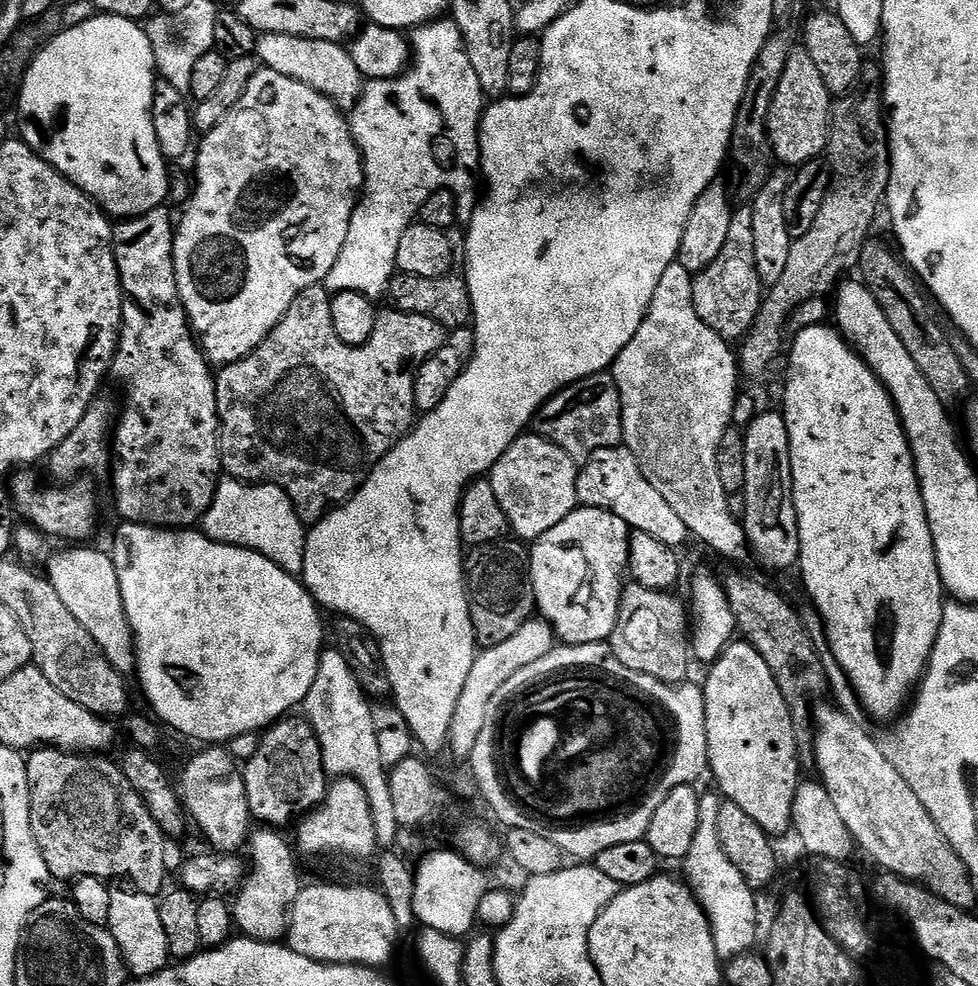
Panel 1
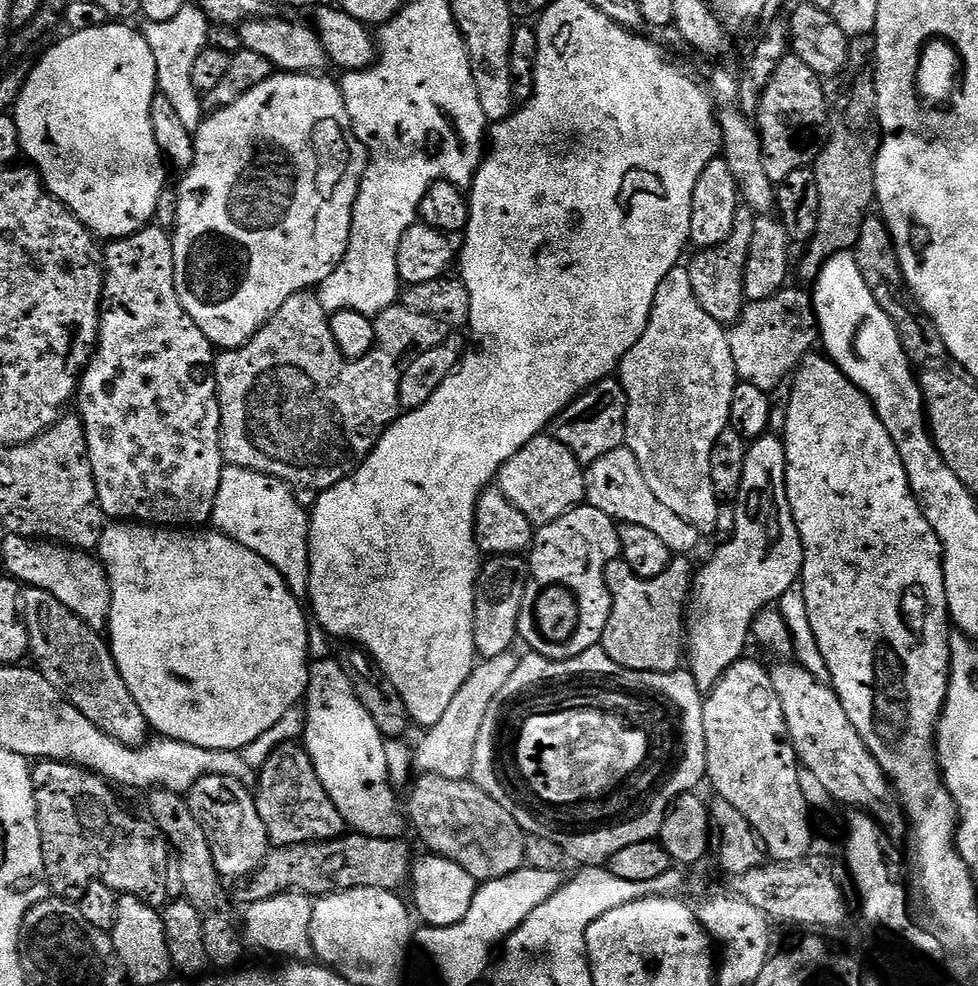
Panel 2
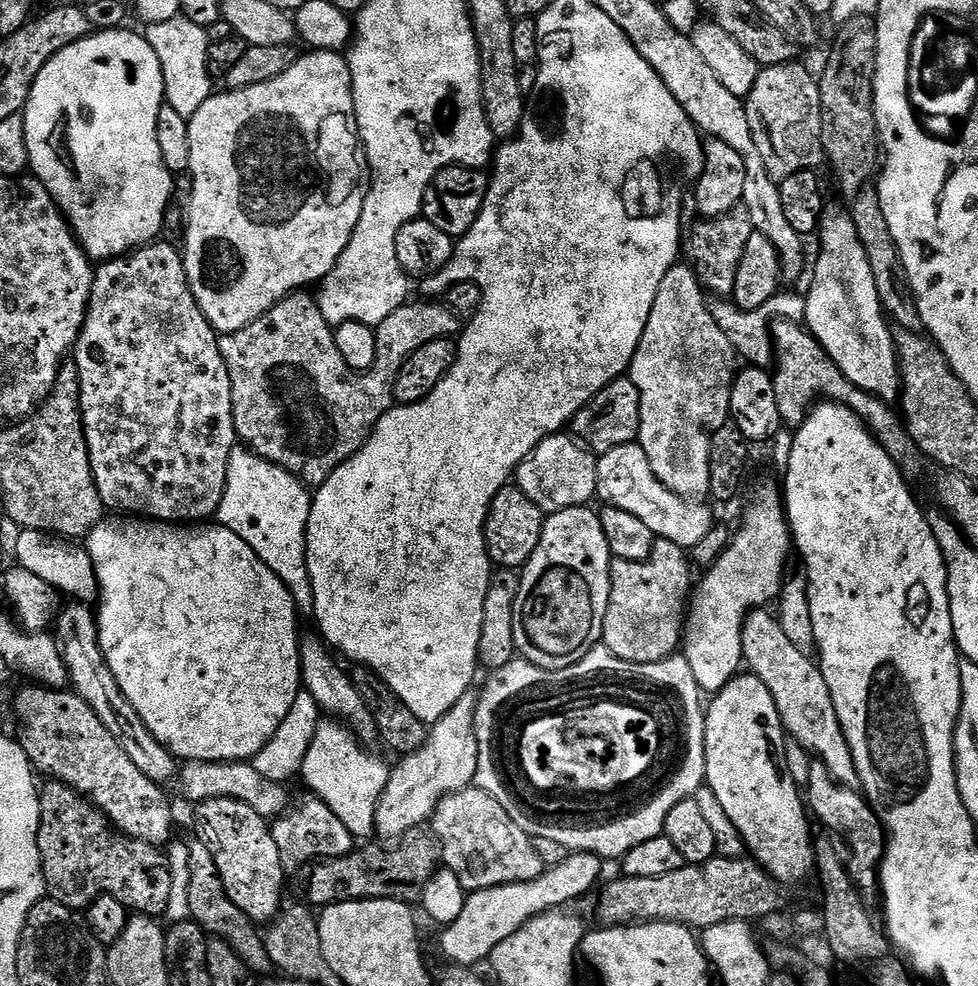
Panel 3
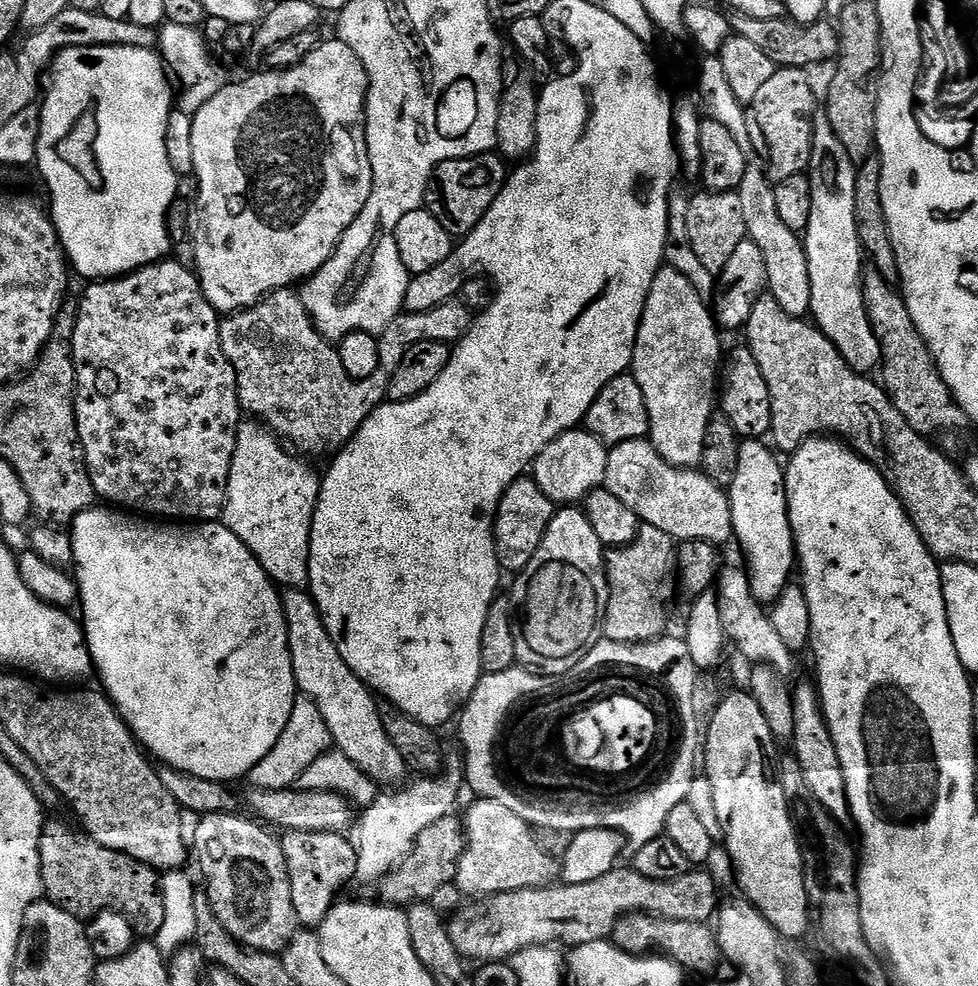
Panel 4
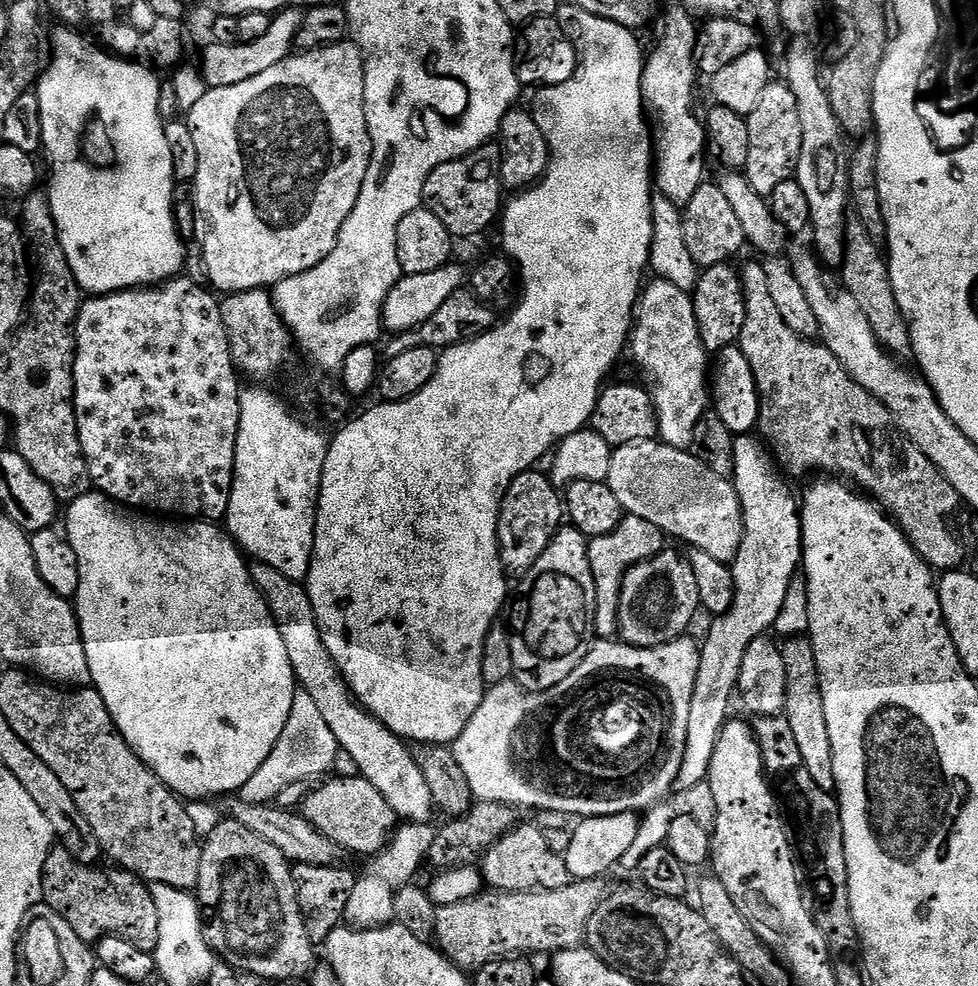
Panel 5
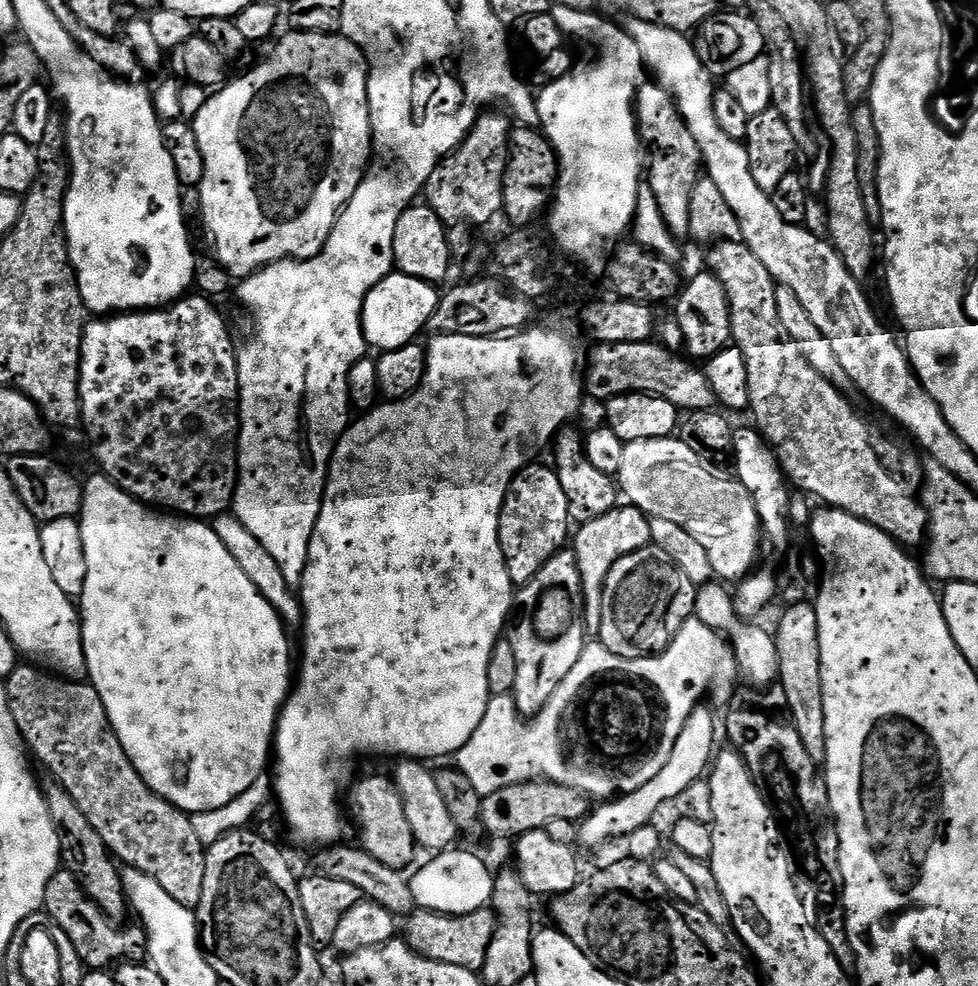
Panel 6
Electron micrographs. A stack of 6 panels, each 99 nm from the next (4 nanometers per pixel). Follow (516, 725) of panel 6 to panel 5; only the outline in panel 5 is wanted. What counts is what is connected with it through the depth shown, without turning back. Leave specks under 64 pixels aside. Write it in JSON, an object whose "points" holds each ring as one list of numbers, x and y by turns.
{"points":[[681,638,670,641,666,645,660,645,657,648,640,649,623,642,617,642,615,639,601,640,597,639,593,643,592,649,586,654,586,658,558,686,551,689,551,694,558,696,568,688,572,688,577,680,584,679,584,676,595,672,598,668,604,668,605,665,615,664,616,667,640,668,641,671,653,676,656,680,663,681,667,688,672,689,672,696,675,697,676,711,678,718,675,726,675,743,672,745,672,755,670,755,668,764,661,769,659,776,656,777,655,783,649,784,645,788,645,793,637,794,629,798,620,798,612,802,604,800,564,800,546,792,540,792,532,786,528,786,524,780,520,780,516,772,512,770,510,758,508,758,508,742,510,734,514,732,516,724,524,716,524,704,512,696,512,708,516,712,484,712,484,703,480,702,478,709,474,712,470,722,466,724,465,730,451,745,455,761,462,769,473,797,478,801,492,801,499,804,511,804,519,809,532,808,554,814,564,814,566,816,576,816,575,818,587,818,589,816,613,816,623,812,639,813,640,808,647,804,652,804,655,800,660,800,675,785,678,778,678,770,682,766,682,758,686,754,686,722,690,722,690,698,694,698,694,682,698,678,698,666,700,665,700,649,697,641]]}

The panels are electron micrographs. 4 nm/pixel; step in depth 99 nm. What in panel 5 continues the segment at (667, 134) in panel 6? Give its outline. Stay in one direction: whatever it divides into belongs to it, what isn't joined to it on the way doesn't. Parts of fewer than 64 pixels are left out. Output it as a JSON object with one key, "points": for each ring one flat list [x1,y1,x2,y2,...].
{"points":[[668,16,664,20,664,37,660,40,656,52,649,51,644,61,644,73,640,89,644,95,644,111,650,121,650,135,654,141,654,184,658,192,665,195,670,202,683,206,694,198,698,186,706,183,704,176,708,172,708,152,710,141,703,119,696,117,692,109,692,95,696,92,696,76,698,77,698,28,686,21,676,20]]}

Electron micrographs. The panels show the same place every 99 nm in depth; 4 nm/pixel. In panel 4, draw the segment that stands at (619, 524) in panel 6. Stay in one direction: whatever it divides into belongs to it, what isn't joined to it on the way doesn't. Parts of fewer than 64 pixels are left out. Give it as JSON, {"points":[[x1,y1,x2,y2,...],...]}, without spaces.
{"points":[[641,523,634,542,621,548,611,549,604,561,604,571,608,574,608,604,602,609,602,636,605,640,623,644,647,644,649,640,658,640,665,635,668,620,660,616,664,608,660,605,660,591,664,588,664,579,674,568,674,538,658,526]]}

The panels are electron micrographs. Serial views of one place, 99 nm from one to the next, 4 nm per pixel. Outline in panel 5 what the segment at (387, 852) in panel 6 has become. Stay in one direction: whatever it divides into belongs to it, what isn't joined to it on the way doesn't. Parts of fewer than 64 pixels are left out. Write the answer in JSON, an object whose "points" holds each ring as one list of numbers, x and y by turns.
{"points":[[359,774,340,776,337,780,328,778,321,788,314,787,307,793,302,805,302,815,316,831,326,834,330,842,337,844,345,853,357,852,363,858,371,858,388,843,398,824,398,815,370,786,370,782]]}

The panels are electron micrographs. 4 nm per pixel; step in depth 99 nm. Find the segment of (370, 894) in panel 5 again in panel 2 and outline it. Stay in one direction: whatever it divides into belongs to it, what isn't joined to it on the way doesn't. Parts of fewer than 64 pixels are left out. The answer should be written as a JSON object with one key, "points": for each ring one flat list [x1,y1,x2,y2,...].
{"points":[[515,651,506,654,498,654,498,658,480,660,473,668,470,678,462,682,458,694,450,702,446,714,438,718,433,728,423,733,420,745,416,744,415,771,429,776,441,776,451,780,467,780,471,774,471,767,474,764,474,750,478,741,478,734,481,733,482,724,485,721,486,712,494,698,500,693,502,686,510,679,518,663,518,656]]}

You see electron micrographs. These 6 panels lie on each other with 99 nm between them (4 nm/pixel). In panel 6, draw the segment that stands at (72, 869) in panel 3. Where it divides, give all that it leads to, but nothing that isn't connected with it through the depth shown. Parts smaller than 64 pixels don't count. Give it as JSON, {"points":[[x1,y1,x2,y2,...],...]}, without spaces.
{"points":[[61,870,54,874,54,878,50,878,50,882,46,882,43,911,46,913,47,919,62,926,62,930,66,930,66,938,70,938,74,950,78,950,78,958,84,963,85,969,108,970,125,962,139,964,147,957,148,933,144,931,143,927,120,928,124,926,109,920,107,916,103,916,99,906,82,890,82,886,76,881,72,872]]}

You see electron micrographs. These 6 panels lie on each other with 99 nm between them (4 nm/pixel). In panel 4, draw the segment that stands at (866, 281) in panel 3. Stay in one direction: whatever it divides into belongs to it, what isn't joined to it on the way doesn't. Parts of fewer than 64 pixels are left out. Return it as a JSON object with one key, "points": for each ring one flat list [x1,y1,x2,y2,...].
{"points":[[827,126,817,127,812,142,812,156,808,159,806,175,810,182,810,222,808,228,803,232,804,249,810,266,810,302,812,310,810,313,815,327,824,333,826,338,834,344,836,349,846,358,846,362,858,374,872,374,872,371,881,367,880,347,878,338,874,338,874,330,868,321,866,314,866,302,862,294,862,282,864,281,864,270,866,257,864,249,860,247,858,238,858,226,854,222,854,194,856,193,856,174,858,168,846,154,846,148,842,142]]}

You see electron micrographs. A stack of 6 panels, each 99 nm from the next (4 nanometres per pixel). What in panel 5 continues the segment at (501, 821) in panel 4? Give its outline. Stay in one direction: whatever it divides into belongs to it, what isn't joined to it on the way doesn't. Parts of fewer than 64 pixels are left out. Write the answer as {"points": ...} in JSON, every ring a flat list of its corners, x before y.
{"points":[[523,824,513,828,492,849,484,853,483,883,497,892,541,892,558,890,566,886,570,882,568,863,549,842,545,829,535,828,532,824]]}

